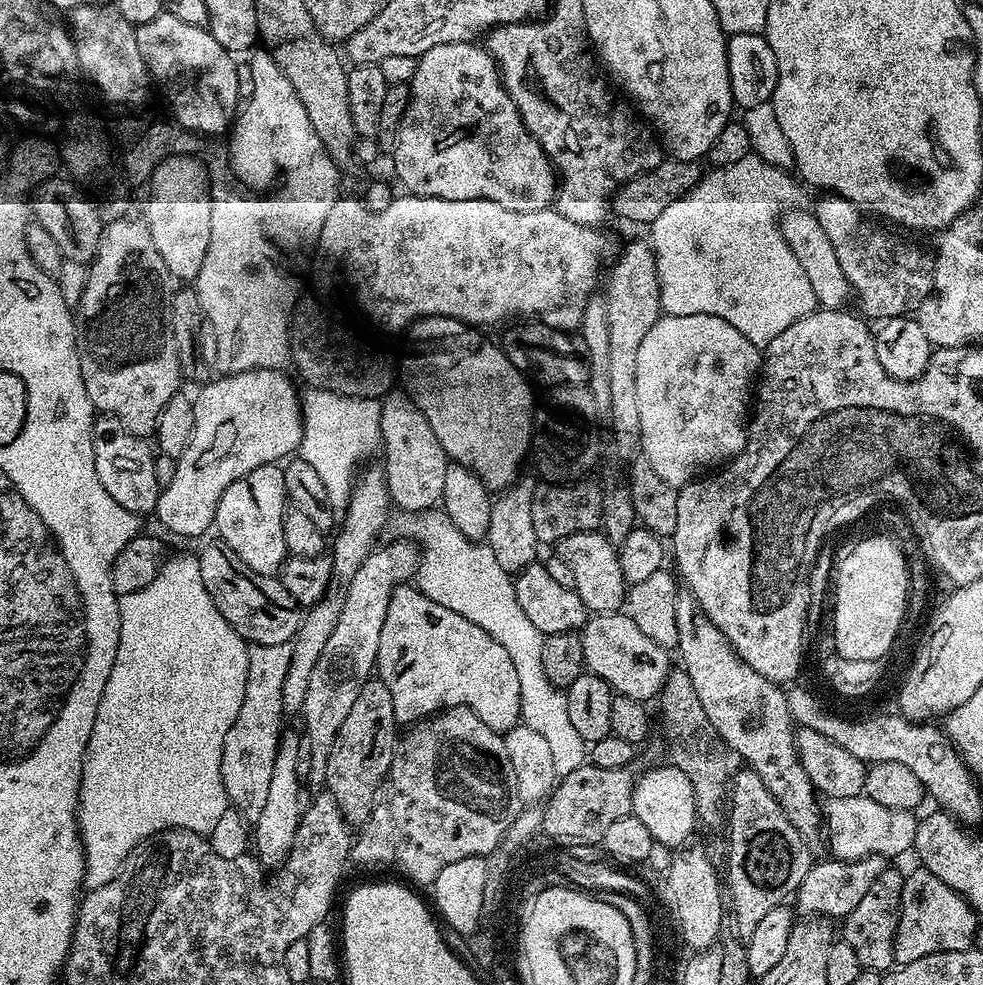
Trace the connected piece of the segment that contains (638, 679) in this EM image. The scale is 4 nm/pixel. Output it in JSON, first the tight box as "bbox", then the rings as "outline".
{"bbox":[580,611,670,702],"outline":[[[623,611],[597,612],[589,615],[580,632],[584,667],[605,680],[613,693],[645,702],[655,701],[664,690],[670,671],[669,649],[658,646]]]}

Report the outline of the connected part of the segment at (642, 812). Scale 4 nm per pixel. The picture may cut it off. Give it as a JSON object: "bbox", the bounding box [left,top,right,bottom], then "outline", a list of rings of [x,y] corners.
{"bbox":[631,766,698,850],"outline":[[[665,766],[665,768],[652,768],[645,776],[637,775],[632,786],[631,815],[637,816],[650,830],[656,844],[676,850],[687,845],[692,831],[698,828],[696,807],[694,806],[694,786],[690,786],[690,778],[682,774],[682,770]]]}

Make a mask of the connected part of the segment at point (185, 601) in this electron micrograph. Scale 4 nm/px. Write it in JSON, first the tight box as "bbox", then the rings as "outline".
{"bbox":[76,552,249,882],"outline":[[[184,552],[181,556],[169,555],[165,559],[162,570],[158,570],[158,578],[150,582],[142,590],[134,590],[134,594],[119,597],[120,601],[120,641],[118,654],[114,658],[114,670],[110,670],[110,678],[106,682],[106,690],[102,694],[102,702],[98,706],[98,714],[94,718],[94,730],[90,730],[90,742],[86,746],[86,754],[82,762],[80,775],[80,801],[76,807],[76,823],[80,825],[80,845],[85,848],[86,840],[92,840],[92,880],[110,882],[120,872],[124,859],[144,840],[165,832],[167,828],[185,828],[191,832],[211,834],[218,818],[226,814],[230,806],[226,786],[222,786],[222,742],[226,742],[226,730],[234,726],[234,718],[238,718],[238,710],[242,710],[242,702],[246,698],[246,678],[248,677],[249,643],[242,639],[218,614],[218,608],[206,594],[206,586],[202,586],[202,570],[199,555]]]}

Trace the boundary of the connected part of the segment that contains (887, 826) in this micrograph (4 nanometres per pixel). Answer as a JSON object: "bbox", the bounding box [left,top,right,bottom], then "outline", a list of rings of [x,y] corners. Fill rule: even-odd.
{"bbox":[822,796,918,860],"outline":[[[868,796],[854,798],[834,798],[822,808],[822,828],[828,832],[828,848],[837,860],[856,860],[868,855],[887,858],[900,856],[912,848],[916,837],[918,816],[915,811],[890,810],[890,806],[878,806]]]}

